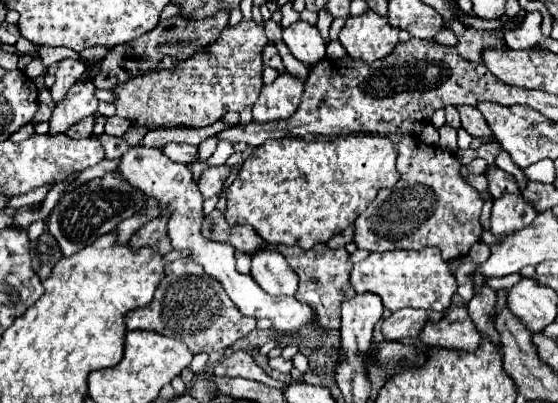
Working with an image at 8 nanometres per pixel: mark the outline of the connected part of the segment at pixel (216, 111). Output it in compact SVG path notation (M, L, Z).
M253 18L241 20L235 26L227 24L213 44L209 44L207 48L199 48L191 58L179 62L171 70L145 72L115 86L113 94L117 96L115 100L117 116L131 120L133 126L147 126L149 130L155 130L155 128L203 128L221 120L223 114L229 110L241 112L255 104L255 98L259 98L259 90L263 88L261 52L265 44L267 36L263 32L263 24L255 22Z

